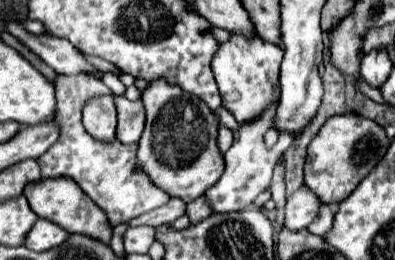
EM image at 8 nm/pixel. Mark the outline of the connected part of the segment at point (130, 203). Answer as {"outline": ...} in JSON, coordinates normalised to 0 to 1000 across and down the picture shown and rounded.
{"outline":[[[225,277],[195,292],[144,285],[134,331],[144,354],[144,423],[134,462],[149,492],[149,538],[109,600],[94,608],[109,685],[144,685],[144,677],[185,685],[200,708],[200,723],[271,823],[281,869],[296,869],[327,838],[352,831],[357,815],[377,815],[423,785],[428,746],[408,738],[392,708],[377,708],[377,685],[337,646],[347,554],[316,562],[301,538],[286,538],[276,554],[246,554],[210,492],[205,469],[210,408],[235,369],[261,369],[286,354],[246,292]]]}

